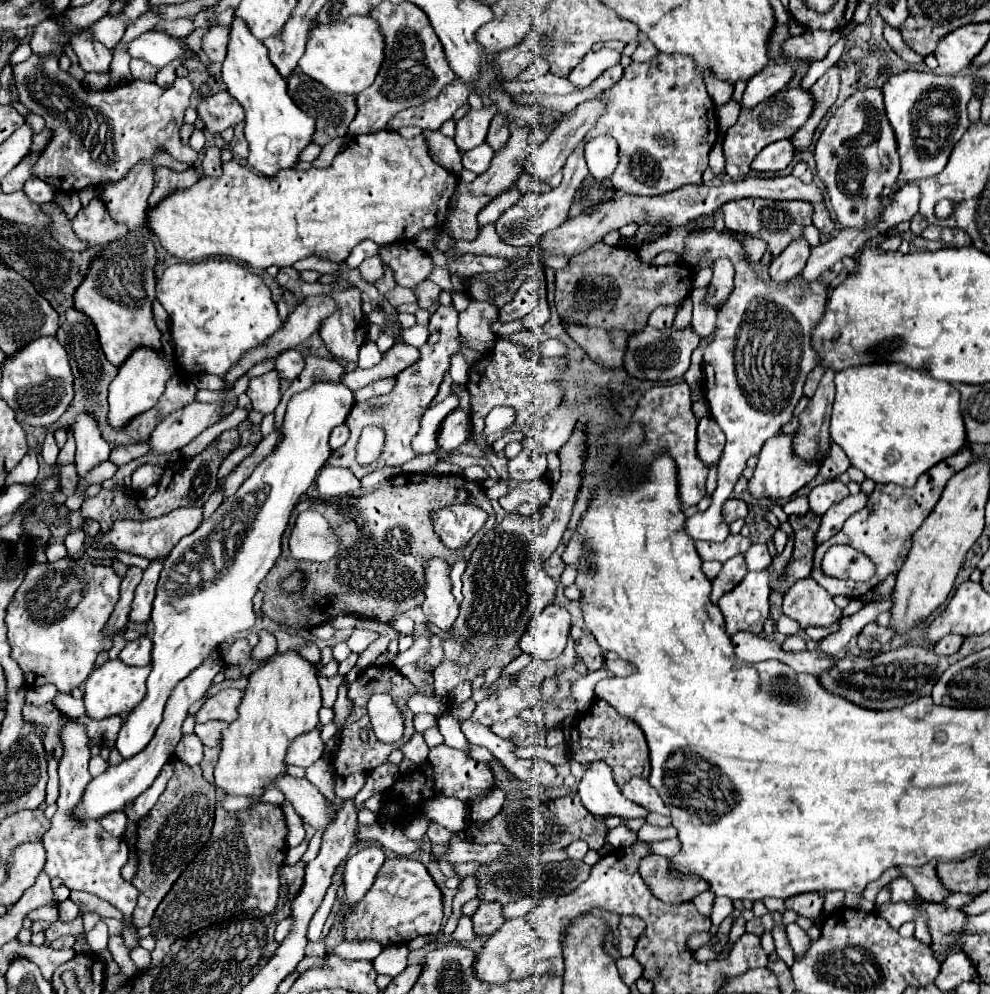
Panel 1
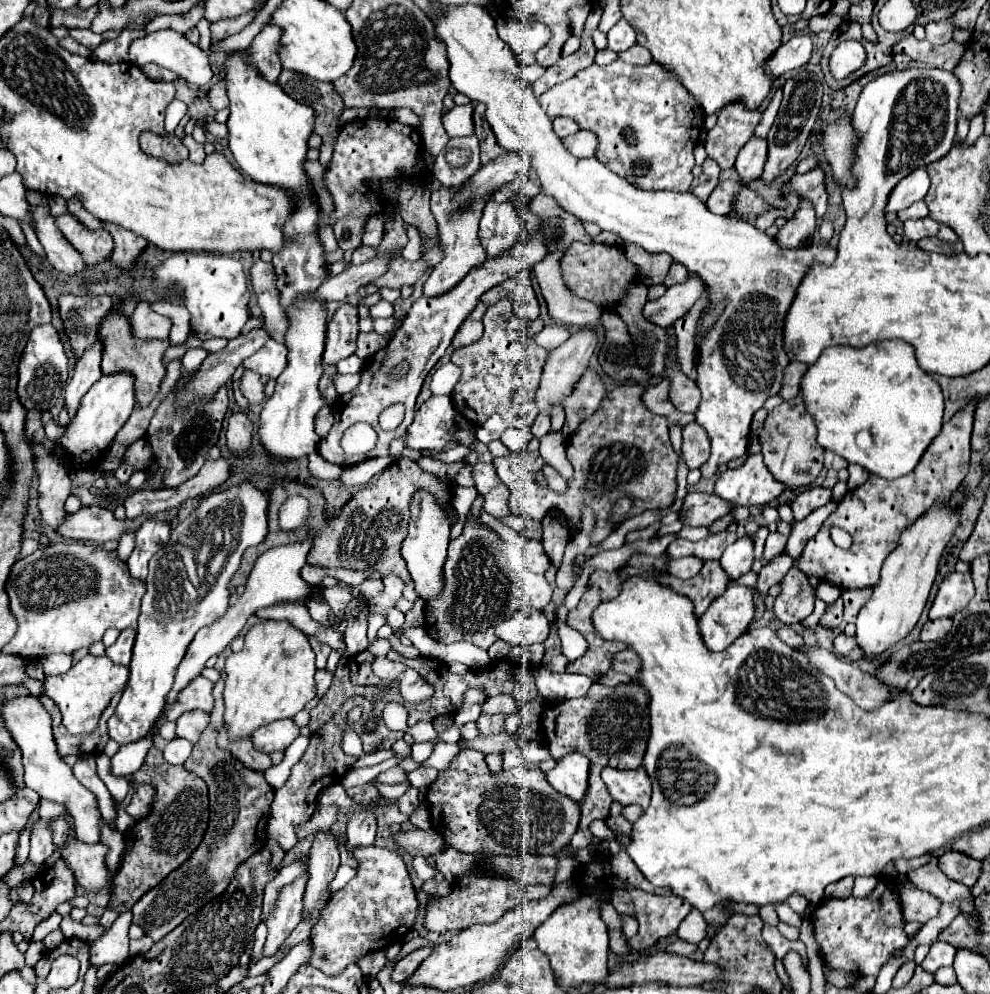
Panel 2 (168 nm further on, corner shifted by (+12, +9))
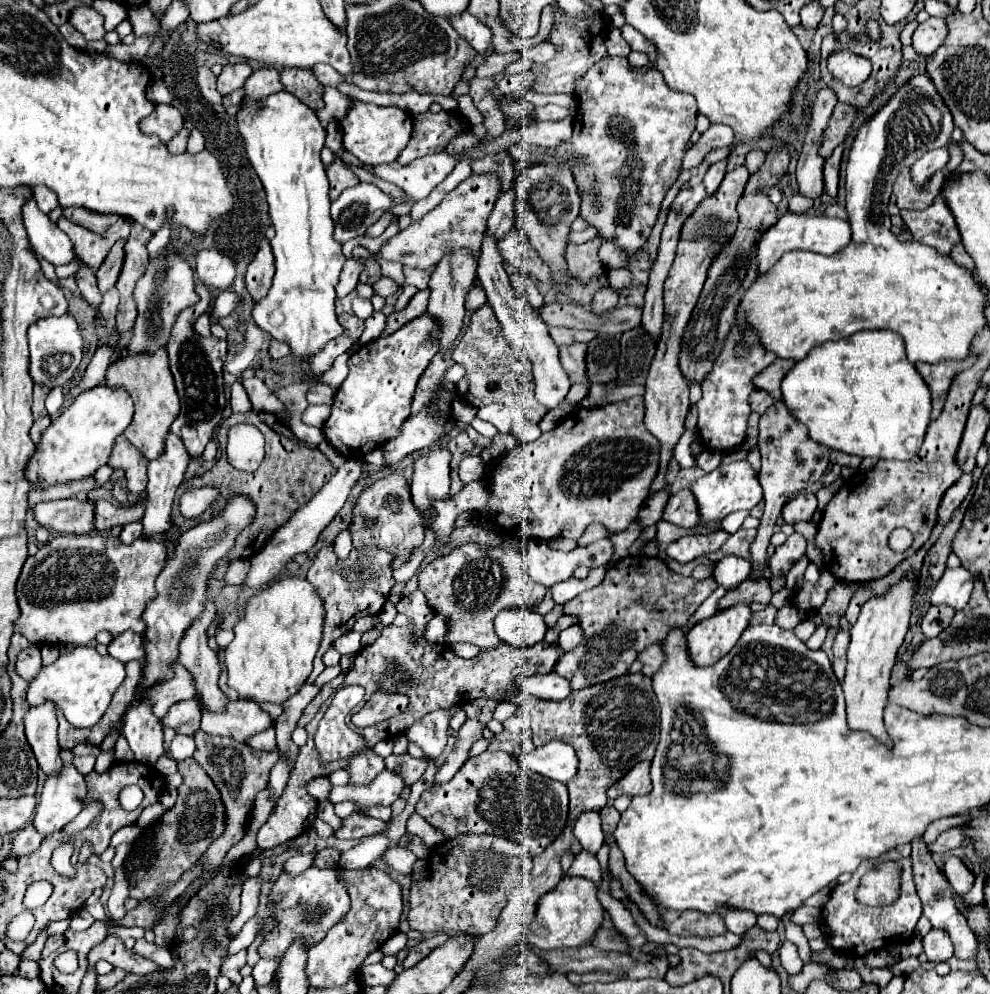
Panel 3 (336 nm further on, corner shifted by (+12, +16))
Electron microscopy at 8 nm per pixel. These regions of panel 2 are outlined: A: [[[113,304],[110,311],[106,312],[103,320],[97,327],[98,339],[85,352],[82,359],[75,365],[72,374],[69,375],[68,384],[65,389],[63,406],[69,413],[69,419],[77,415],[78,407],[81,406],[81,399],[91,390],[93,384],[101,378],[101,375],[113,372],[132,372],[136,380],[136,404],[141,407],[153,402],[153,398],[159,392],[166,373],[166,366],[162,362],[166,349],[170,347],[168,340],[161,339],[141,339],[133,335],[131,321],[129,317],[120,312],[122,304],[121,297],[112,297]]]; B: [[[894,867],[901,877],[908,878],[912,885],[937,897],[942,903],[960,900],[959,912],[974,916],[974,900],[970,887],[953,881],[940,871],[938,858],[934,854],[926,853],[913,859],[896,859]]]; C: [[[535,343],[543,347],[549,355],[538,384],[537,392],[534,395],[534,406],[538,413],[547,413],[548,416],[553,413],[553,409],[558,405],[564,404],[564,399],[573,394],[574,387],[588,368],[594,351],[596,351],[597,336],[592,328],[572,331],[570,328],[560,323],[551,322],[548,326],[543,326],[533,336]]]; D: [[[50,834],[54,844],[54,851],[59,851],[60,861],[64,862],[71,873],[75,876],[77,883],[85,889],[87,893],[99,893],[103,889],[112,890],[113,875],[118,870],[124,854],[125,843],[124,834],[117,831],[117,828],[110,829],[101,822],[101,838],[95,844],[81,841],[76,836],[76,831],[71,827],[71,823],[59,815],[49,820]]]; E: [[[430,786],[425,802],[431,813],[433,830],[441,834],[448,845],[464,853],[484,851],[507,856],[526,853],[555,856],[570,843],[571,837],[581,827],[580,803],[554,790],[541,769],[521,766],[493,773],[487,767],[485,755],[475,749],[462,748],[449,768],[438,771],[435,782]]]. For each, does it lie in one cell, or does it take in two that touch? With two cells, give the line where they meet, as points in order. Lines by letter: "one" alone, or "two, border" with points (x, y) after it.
A: two, border (98, 338), (102, 347), (99, 368), (103, 374)
B: two, border (930, 854), (927, 862), (912, 868), (905, 876)
C: two, border (573, 331), (561, 344), (549, 352)
D: two, border (100, 841), (109, 847), (106, 858), (107, 866), (113, 874)
E: one

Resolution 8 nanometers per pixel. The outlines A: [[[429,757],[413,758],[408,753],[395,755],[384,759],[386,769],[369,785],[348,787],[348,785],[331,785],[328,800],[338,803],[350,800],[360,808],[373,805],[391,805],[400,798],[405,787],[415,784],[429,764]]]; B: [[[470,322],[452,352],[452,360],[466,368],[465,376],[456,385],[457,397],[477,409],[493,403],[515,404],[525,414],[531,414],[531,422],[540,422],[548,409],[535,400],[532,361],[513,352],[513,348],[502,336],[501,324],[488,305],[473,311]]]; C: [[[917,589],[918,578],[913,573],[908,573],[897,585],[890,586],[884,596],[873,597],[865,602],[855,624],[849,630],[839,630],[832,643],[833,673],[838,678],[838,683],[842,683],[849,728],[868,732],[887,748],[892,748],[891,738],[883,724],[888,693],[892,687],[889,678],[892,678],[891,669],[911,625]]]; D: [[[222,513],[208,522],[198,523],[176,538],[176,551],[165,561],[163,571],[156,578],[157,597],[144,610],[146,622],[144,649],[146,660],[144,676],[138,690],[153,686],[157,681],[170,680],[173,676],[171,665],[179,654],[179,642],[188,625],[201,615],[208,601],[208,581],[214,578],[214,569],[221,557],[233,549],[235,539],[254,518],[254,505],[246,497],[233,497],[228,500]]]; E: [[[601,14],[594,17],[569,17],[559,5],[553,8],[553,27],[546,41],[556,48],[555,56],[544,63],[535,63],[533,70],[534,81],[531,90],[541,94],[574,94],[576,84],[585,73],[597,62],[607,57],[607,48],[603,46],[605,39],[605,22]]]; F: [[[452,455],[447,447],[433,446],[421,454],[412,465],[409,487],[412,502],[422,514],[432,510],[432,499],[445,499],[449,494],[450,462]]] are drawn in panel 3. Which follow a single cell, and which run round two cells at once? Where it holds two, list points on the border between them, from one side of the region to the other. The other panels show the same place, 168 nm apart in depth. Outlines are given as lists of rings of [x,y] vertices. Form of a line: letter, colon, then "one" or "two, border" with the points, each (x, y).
A: two, border (386, 769), (395, 771), (402, 778), (406, 786)
B: one
C: two, border (849, 630), (849, 643), (846, 647), (842, 682)
D: one
E: one
F: one

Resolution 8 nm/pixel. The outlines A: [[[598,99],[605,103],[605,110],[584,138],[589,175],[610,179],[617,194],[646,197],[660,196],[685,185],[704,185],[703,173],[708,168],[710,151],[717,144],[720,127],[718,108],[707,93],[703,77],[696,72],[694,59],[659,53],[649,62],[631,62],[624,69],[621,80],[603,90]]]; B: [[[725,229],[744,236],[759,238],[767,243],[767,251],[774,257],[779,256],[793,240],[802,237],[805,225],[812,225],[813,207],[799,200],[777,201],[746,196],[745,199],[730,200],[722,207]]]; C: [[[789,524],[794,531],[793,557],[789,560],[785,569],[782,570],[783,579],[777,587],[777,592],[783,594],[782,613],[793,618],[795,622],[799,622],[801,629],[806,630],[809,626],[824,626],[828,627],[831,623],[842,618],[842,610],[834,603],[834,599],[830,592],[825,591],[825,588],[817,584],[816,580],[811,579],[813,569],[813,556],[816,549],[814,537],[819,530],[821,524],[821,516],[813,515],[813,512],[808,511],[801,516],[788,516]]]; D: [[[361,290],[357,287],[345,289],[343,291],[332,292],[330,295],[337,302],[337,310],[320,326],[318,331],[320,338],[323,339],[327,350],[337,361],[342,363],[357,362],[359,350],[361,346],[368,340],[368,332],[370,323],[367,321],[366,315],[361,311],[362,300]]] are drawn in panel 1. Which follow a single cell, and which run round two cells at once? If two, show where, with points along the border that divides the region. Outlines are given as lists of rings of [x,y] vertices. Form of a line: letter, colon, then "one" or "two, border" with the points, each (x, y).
A: two, border (585, 142), (597, 134), (610, 135), (617, 142), (617, 163), (610, 178)
B: one
C: two, border (809, 575), (801, 577), (783, 594)
D: one

